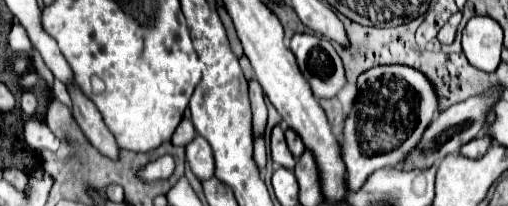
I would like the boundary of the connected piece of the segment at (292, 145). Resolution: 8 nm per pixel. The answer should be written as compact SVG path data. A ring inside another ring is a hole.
M291 129L285 131L285 137L287 137L287 147L291 149L291 155L293 155L295 159L299 159L299 157L303 155L303 151L305 151L303 141L301 141L299 135L295 135L295 131L291 131Z

